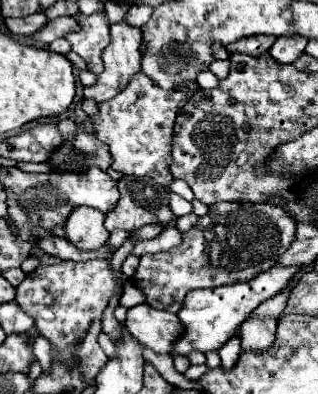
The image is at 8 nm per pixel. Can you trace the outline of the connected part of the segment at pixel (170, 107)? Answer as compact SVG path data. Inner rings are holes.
M138 73L114 99L100 103L100 113L92 117L98 139L110 147L112 169L124 175L146 175L160 185L174 181L170 175L170 141L174 119L180 103L186 99L184 91L164 91L152 83L144 73Z

